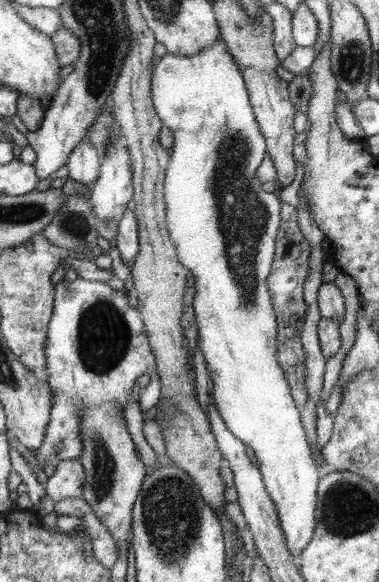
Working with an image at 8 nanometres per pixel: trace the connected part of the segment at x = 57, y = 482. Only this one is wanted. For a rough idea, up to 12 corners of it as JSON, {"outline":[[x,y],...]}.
{"outline":[[79,460],[59,463],[46,481],[52,501],[83,497],[86,475]]}

